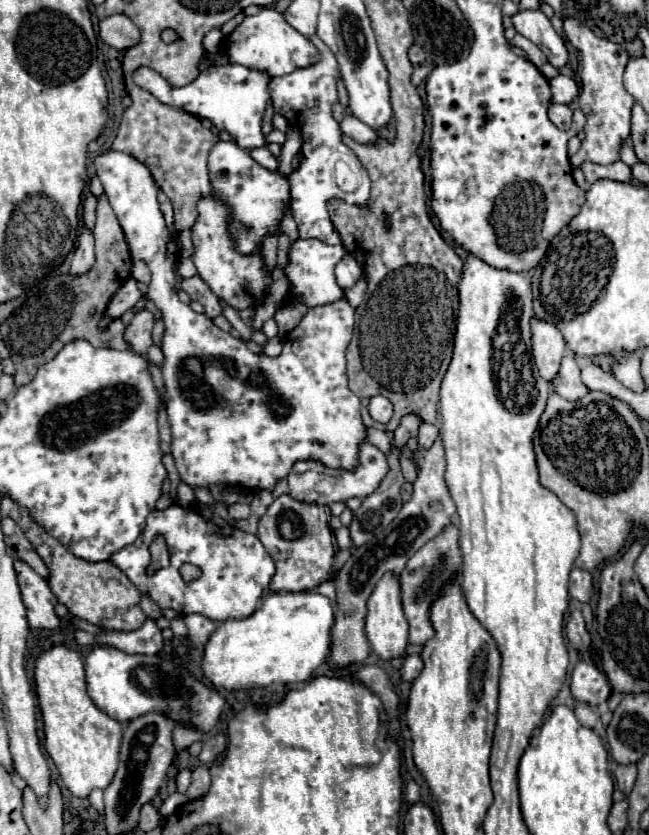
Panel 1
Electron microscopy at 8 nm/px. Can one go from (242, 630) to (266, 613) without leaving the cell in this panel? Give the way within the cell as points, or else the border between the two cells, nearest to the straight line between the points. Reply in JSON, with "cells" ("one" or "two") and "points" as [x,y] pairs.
{"cells":"one","points":[[253,624]]}

